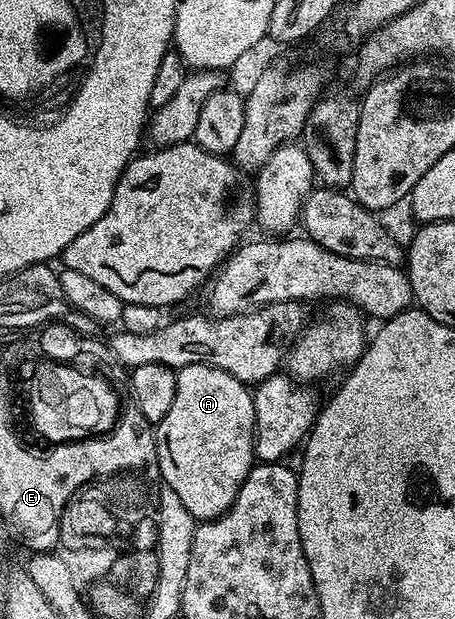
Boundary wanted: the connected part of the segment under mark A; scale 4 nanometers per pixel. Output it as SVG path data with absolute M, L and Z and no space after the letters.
M192 364L177 372L175 402L171 402L171 410L167 410L165 417L155 425L157 472L165 479L164 487L179 494L183 506L187 506L187 514L191 514L194 521L219 518L231 506L231 502L235 502L239 486L243 486L255 463L254 430L255 406L252 391L247 385L231 378L231 374L206 364Z

